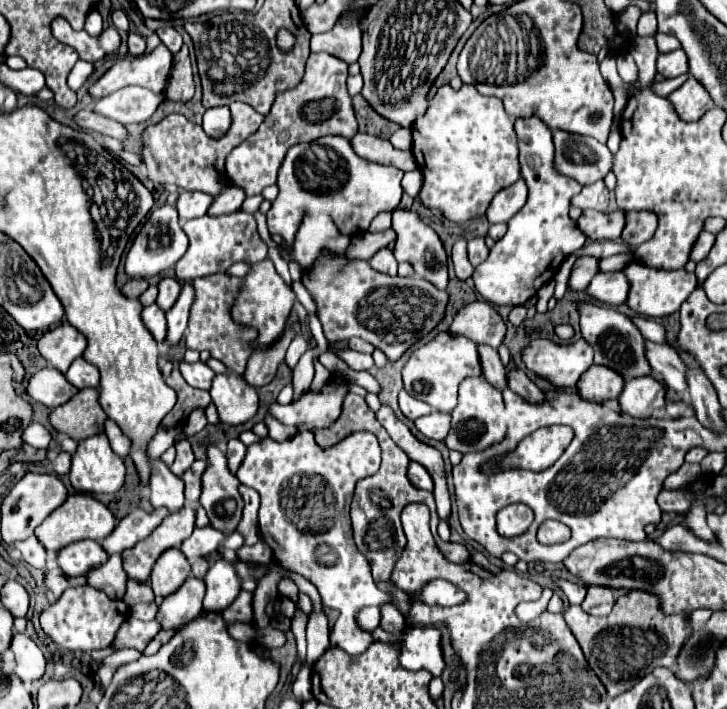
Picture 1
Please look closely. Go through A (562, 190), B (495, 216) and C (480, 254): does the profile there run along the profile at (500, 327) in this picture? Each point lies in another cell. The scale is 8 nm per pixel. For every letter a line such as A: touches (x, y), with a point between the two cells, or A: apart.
A: touches (488, 301)
B: apart
C: apart

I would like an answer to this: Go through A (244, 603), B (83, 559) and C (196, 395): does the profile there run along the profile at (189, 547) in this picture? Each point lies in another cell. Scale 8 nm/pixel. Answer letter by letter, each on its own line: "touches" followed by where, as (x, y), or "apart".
A: apart
B: apart
C: apart

